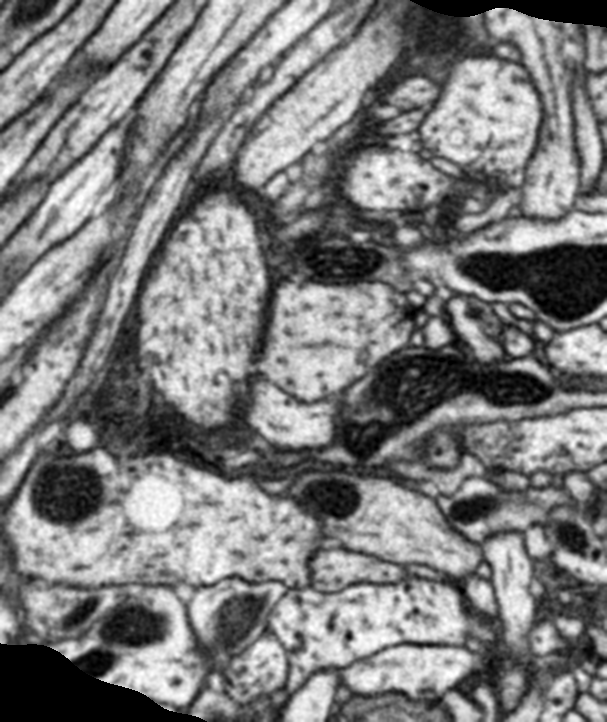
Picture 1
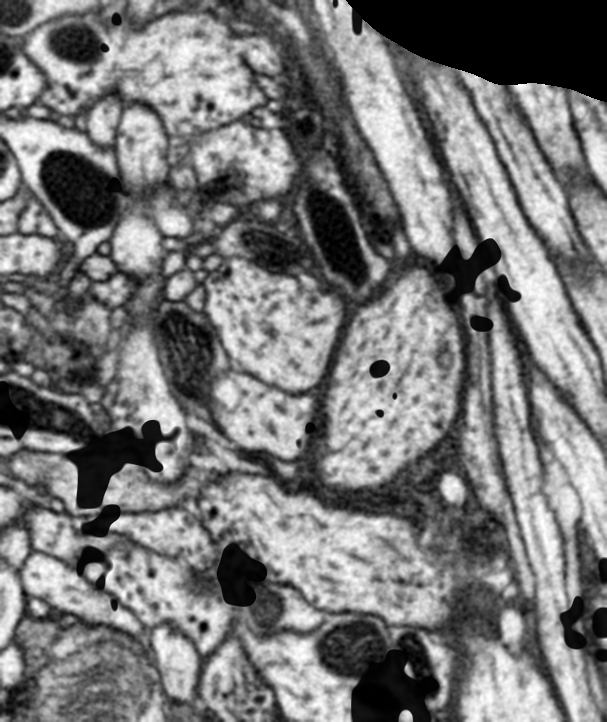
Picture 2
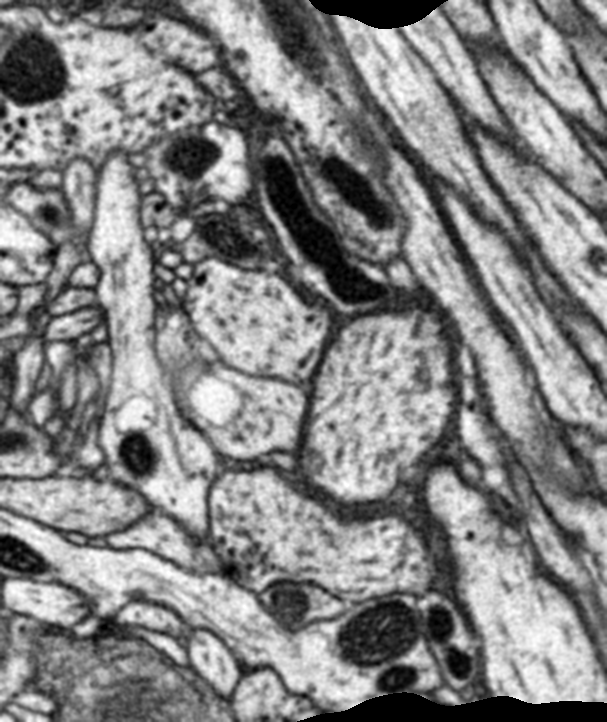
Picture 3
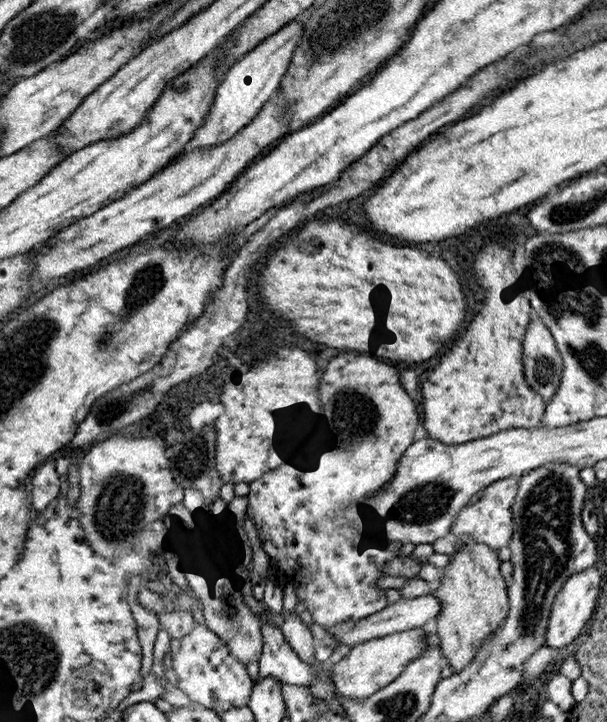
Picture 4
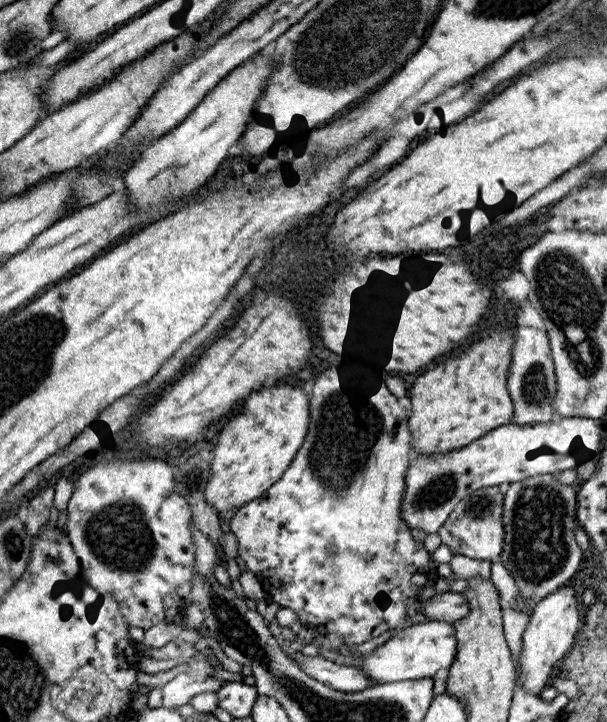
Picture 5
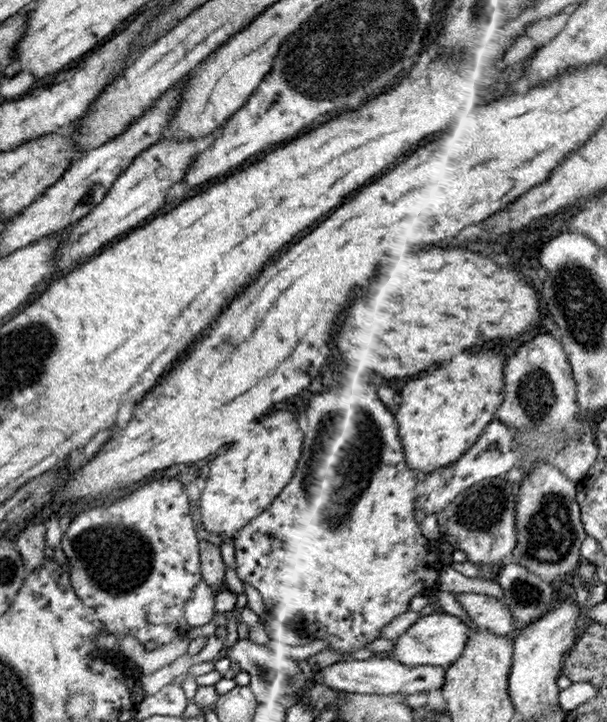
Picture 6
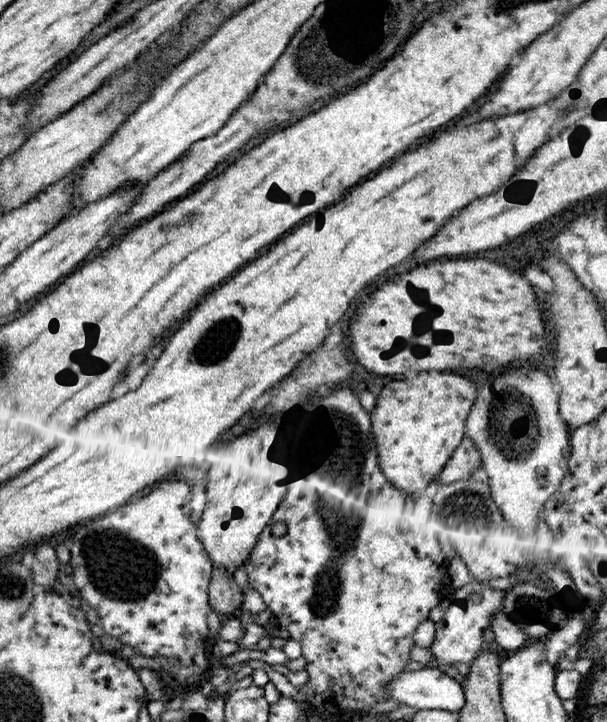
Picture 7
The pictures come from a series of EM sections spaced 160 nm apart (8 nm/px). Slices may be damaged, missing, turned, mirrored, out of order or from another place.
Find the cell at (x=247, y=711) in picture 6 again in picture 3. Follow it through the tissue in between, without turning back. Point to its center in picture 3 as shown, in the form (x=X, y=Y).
(x=17, y=253)

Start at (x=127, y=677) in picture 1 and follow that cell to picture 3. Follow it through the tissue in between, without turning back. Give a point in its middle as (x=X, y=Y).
(x=370, y=657)

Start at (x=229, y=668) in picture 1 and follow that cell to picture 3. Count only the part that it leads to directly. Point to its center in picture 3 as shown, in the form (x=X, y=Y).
(x=261, y=703)

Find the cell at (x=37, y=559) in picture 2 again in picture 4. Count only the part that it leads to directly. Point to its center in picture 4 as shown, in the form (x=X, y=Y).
(x=573, y=609)

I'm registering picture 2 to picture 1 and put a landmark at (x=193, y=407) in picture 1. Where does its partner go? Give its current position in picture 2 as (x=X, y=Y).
(x=386, y=446)

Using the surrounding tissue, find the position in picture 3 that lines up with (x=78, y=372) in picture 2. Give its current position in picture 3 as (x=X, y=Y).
(x=75, y=402)

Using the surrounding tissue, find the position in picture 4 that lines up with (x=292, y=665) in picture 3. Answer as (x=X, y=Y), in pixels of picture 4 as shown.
(x=605, y=356)

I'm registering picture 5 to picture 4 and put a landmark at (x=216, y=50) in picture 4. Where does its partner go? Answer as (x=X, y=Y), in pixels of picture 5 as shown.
(x=217, y=49)

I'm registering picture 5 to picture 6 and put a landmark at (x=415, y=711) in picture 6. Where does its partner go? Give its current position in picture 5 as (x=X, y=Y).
(x=420, y=719)

